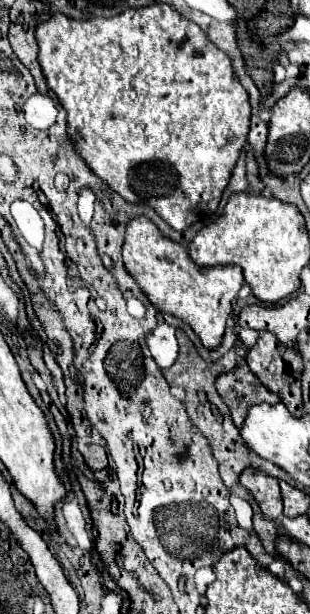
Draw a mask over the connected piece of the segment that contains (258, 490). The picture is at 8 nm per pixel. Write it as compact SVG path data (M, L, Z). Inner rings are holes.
M250 467L242 471L240 481L256 497L262 513L268 519L276 519L282 513L282 493L280 493L280 485L276 477Z

